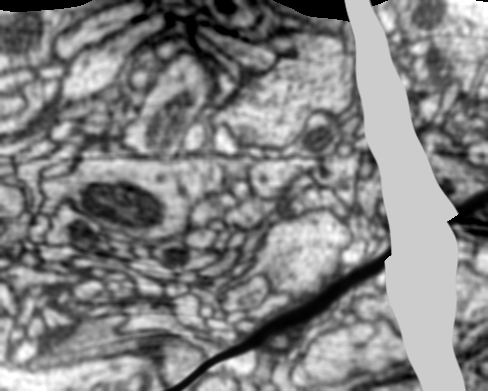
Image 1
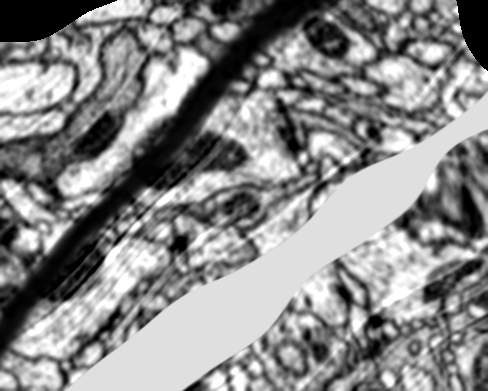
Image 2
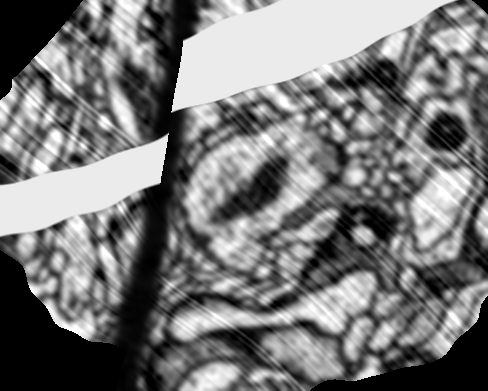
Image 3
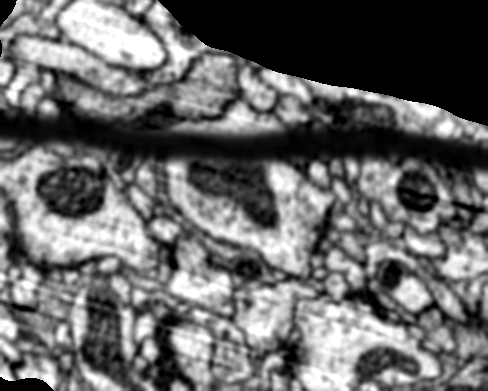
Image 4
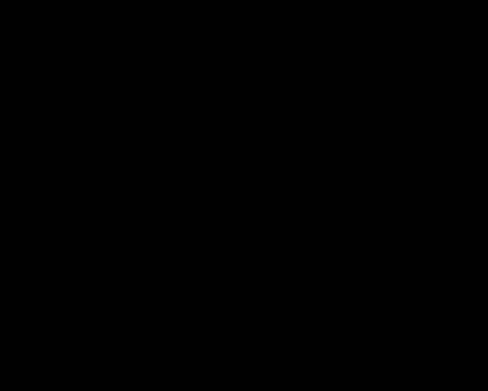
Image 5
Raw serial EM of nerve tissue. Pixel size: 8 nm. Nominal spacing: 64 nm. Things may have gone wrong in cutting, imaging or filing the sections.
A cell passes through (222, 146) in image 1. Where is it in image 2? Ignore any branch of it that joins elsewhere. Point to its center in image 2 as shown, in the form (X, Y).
(240, 377)

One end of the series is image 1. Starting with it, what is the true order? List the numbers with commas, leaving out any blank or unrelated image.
1, 3, 4, 2

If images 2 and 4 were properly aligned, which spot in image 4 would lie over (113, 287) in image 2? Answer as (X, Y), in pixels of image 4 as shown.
(93, 238)

